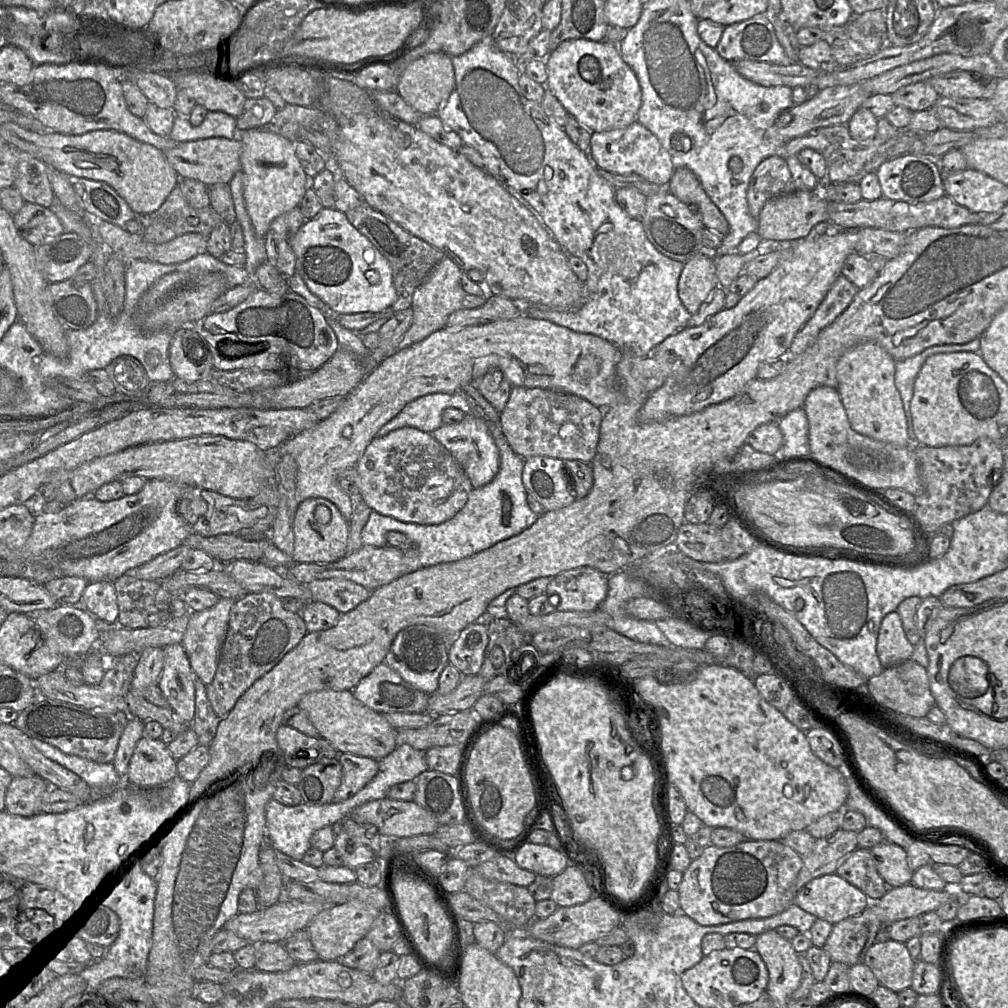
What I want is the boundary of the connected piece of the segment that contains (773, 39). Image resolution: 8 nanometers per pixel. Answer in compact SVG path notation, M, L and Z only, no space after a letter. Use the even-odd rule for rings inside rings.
M761 13L724 26L716 51L727 61L752 60L788 65L790 59L777 39L772 19Z

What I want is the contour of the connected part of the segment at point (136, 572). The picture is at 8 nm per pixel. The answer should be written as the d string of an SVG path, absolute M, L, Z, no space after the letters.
M181 544L148 562L127 570L124 574L143 580L162 580L181 569L183 560L191 551L193 548Z

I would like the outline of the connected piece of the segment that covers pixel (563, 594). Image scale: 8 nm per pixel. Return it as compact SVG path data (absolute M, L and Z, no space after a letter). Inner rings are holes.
M589 566L563 571L554 576L544 594L557 595L556 611L592 611L608 592L608 576Z

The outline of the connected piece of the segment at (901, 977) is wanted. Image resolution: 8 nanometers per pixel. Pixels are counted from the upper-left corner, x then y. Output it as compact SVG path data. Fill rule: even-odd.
M888 940L874 943L863 963L870 968L879 984L895 993L911 987L915 961L905 943Z

